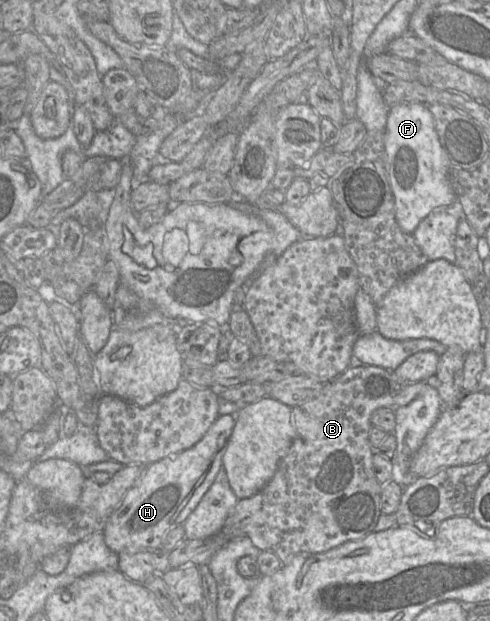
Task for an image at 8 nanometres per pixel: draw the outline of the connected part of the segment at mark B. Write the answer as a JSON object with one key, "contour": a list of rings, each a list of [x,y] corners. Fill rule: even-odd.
{"contour":[[[353,363],[346,371],[340,374],[334,380],[326,383],[322,391],[314,398],[309,401],[292,407],[292,417],[295,429],[295,438],[293,443],[288,450],[286,456],[281,461],[276,473],[272,479],[255,495],[238,500],[236,506],[231,513],[231,515],[226,520],[222,529],[215,535],[210,536],[205,539],[184,539],[180,544],[178,544],[173,550],[169,552],[169,565],[171,569],[182,568],[188,565],[207,565],[213,556],[221,550],[230,541],[239,538],[247,537],[251,542],[259,548],[261,551],[270,551],[278,556],[283,565],[289,564],[292,559],[302,553],[323,553],[332,548],[340,546],[349,541],[355,541],[364,538],[373,532],[379,517],[381,516],[381,493],[382,485],[378,482],[375,476],[373,468],[373,455],[375,453],[374,449],[371,447],[369,442],[369,432],[372,428],[371,416],[372,414],[380,409],[387,408],[391,410],[396,410],[399,407],[409,404],[414,400],[418,394],[422,391],[426,384],[426,381],[419,382],[406,382],[398,379],[393,372],[387,371],[384,368],[370,365],[362,365],[360,363]]]}

